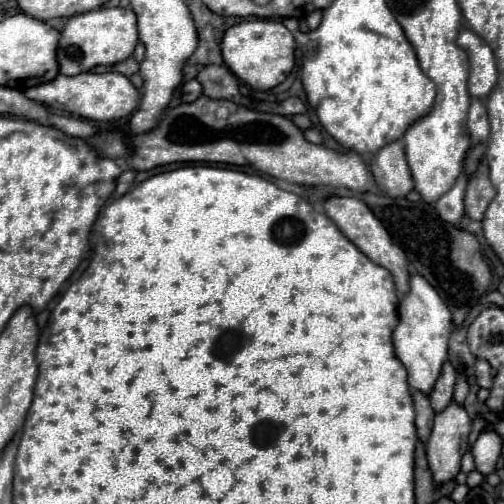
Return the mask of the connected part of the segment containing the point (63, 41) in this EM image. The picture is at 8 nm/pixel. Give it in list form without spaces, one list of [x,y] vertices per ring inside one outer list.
[[[112,7],[112,9],[94,9],[88,13],[80,13],[68,19],[68,23],[60,29],[60,41],[56,47],[56,57],[60,65],[60,73],[78,75],[90,71],[96,65],[116,65],[126,61],[138,43],[136,15],[130,7]]]

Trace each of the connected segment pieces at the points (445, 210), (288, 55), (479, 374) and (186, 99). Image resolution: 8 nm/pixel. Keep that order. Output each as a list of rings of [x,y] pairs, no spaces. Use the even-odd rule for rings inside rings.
[[[460,175],[454,187],[436,201],[436,209],[442,221],[450,221],[450,225],[460,227],[464,215],[464,189],[466,189],[466,177]]]
[[[242,21],[230,27],[222,39],[222,57],[230,71],[258,91],[270,91],[280,85],[294,69],[296,41],[280,21]]]
[[[476,361],[476,381],[480,387],[490,389],[492,387],[492,369],[486,361]]]
[[[196,79],[182,83],[182,93],[180,93],[182,103],[192,103],[192,101],[196,101],[200,95],[202,95],[202,85],[200,85]]]

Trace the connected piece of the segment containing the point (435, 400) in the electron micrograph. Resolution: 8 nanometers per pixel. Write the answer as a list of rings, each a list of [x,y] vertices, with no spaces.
[[[444,363],[442,373],[434,385],[434,391],[430,393],[430,405],[436,413],[440,413],[442,409],[446,409],[446,405],[452,403],[454,383],[456,383],[456,371],[450,363]]]

